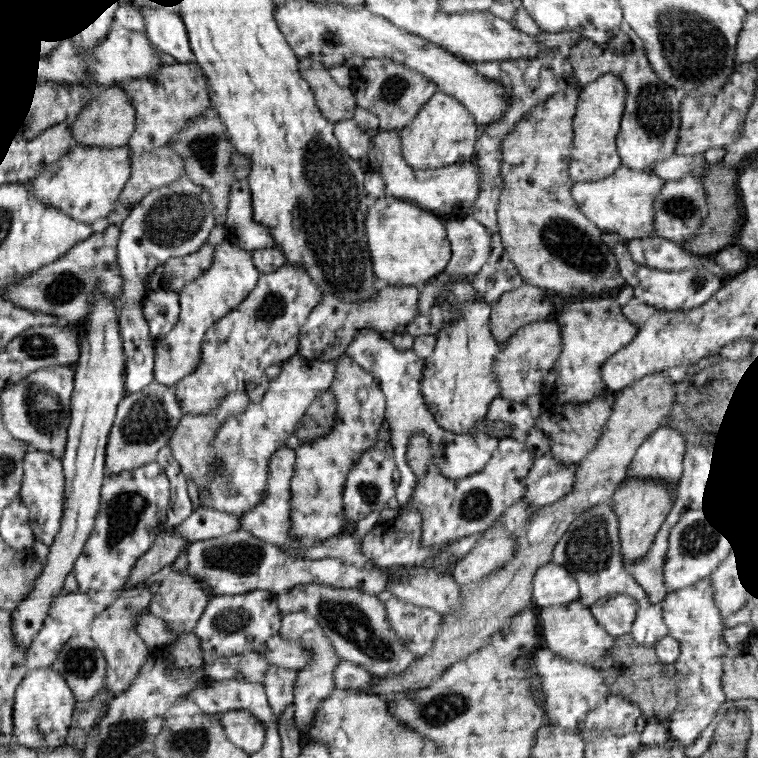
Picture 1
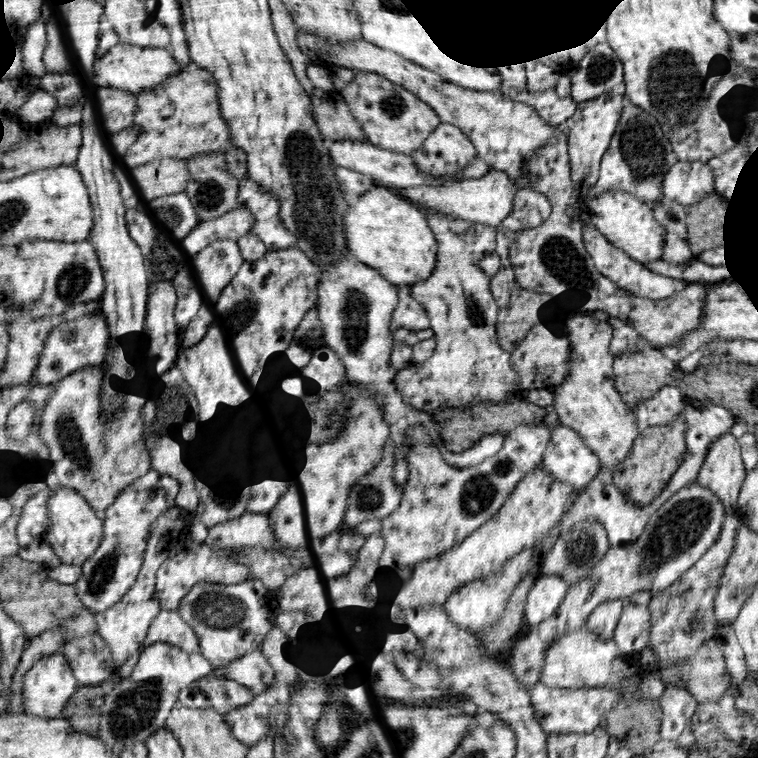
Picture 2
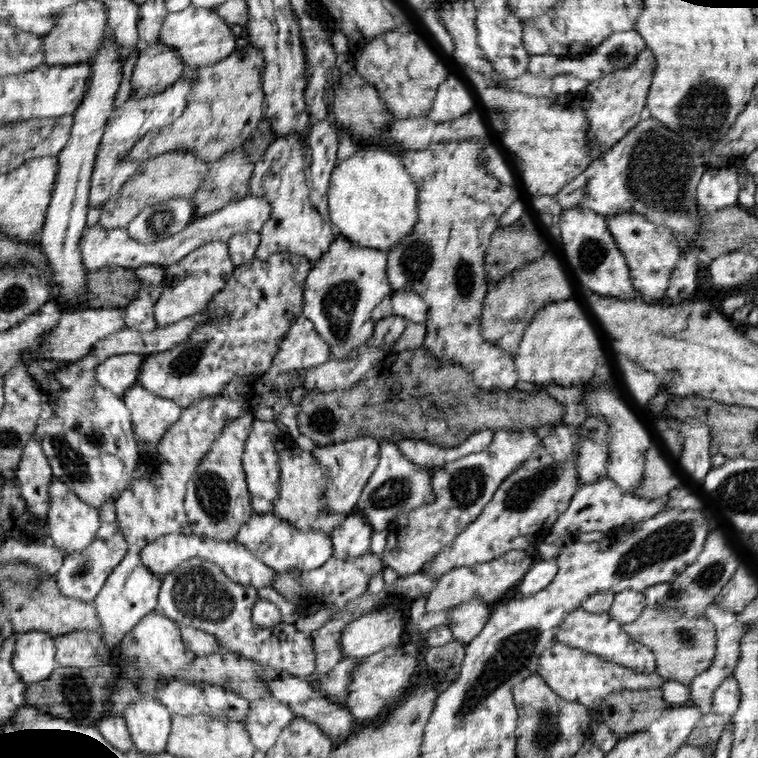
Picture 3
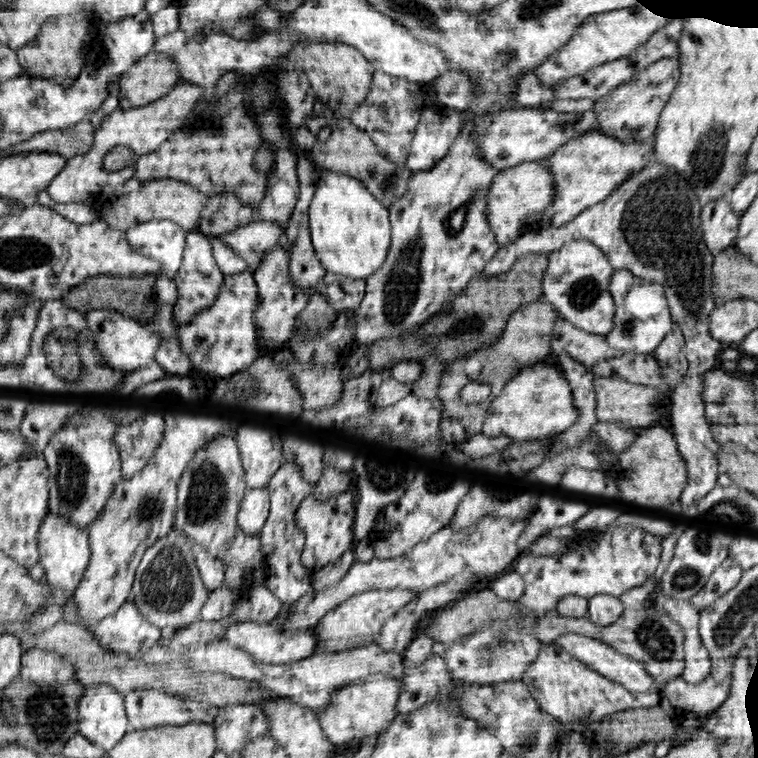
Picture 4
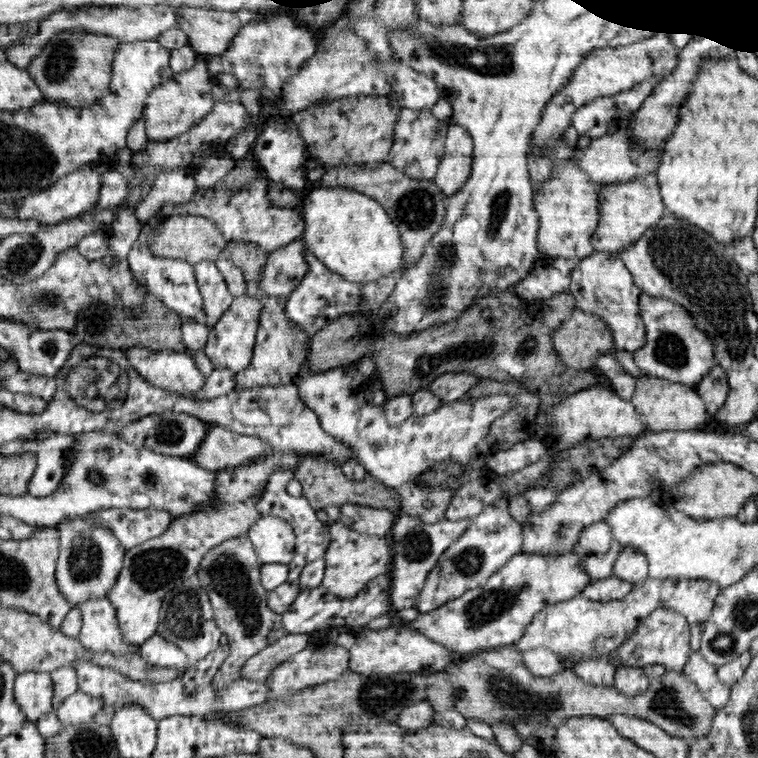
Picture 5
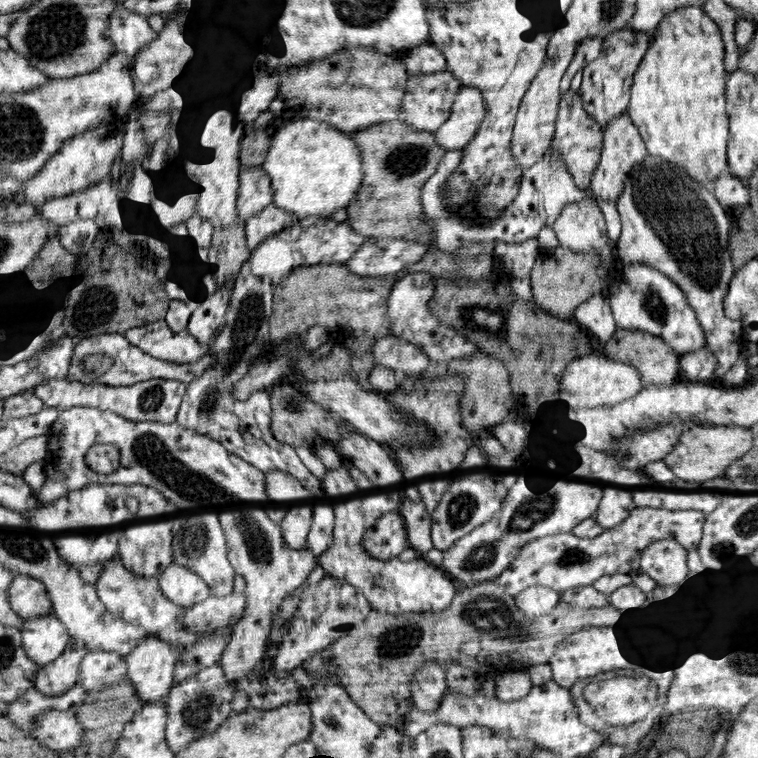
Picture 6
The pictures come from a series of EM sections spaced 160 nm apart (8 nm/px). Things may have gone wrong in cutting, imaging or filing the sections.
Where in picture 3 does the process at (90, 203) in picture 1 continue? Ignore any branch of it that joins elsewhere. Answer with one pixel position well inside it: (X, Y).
(130, 123)

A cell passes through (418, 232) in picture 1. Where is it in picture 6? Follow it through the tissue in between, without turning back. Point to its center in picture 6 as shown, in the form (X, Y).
(312, 163)

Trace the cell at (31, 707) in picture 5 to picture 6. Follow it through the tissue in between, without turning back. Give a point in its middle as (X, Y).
(44, 638)

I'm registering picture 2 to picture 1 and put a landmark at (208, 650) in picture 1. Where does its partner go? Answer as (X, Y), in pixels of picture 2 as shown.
(204, 645)

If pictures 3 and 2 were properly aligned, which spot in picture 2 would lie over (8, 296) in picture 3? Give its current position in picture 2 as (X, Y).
(59, 285)

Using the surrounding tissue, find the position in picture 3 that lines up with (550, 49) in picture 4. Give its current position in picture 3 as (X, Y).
(538, 31)

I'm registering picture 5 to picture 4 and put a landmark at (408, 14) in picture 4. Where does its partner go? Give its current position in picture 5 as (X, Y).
(424, 43)

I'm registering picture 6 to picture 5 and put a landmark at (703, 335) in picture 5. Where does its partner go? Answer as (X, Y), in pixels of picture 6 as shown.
(682, 284)

